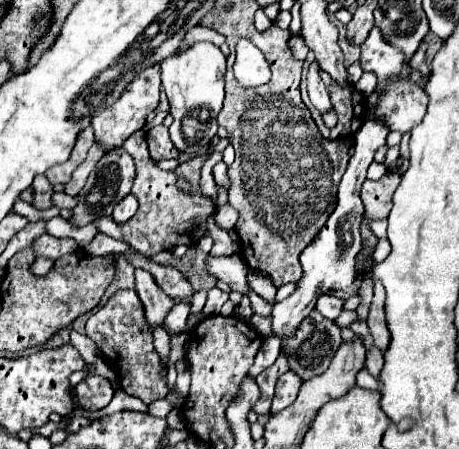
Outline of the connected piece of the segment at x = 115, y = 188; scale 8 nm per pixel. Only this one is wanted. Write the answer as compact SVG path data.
M115 148L113 152L107 152L97 162L93 172L89 174L85 188L79 192L81 198L79 198L79 204L73 208L73 218L71 218L75 222L75 226L85 226L91 220L95 220L97 216L111 214L115 204L131 192L133 180L135 180L135 164L133 164L133 158L129 156L129 152L125 152L125 148Z

